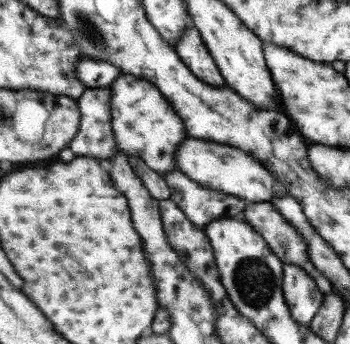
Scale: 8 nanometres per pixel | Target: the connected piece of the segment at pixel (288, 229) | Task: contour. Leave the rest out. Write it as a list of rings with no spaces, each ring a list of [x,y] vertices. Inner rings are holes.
[[[252,202],[246,203],[244,211],[239,217],[244,222],[248,222],[268,243],[269,248],[276,254],[285,264],[297,265],[303,269],[316,284],[321,294],[332,293],[330,282],[312,265],[310,258],[307,256],[306,244],[301,235],[278,213],[274,206],[268,202]]]

